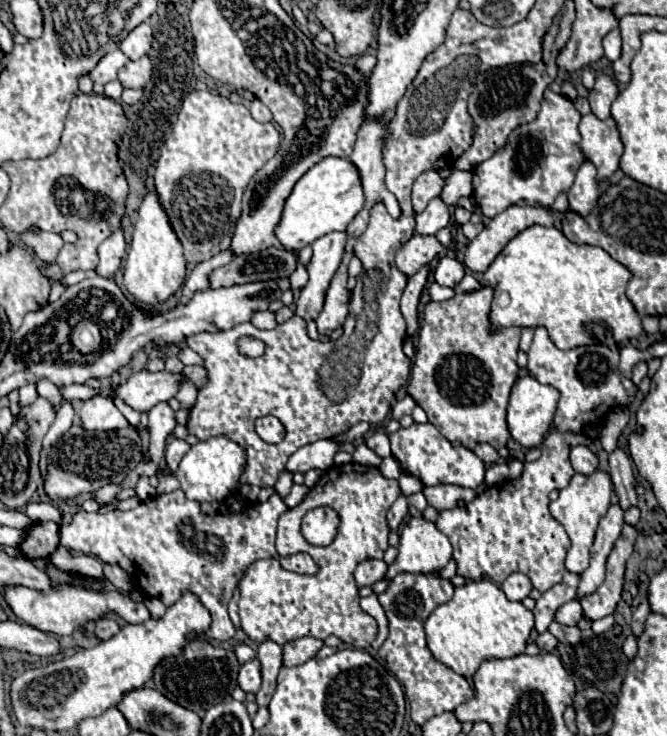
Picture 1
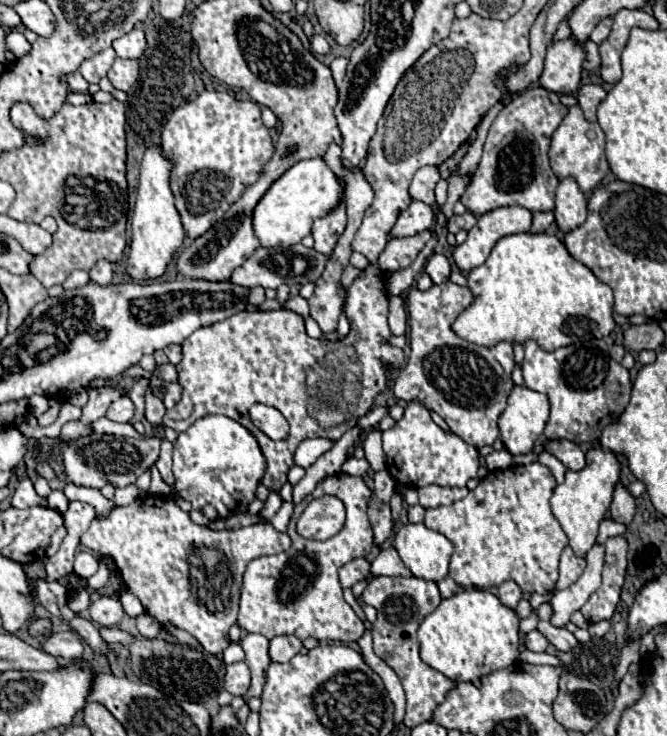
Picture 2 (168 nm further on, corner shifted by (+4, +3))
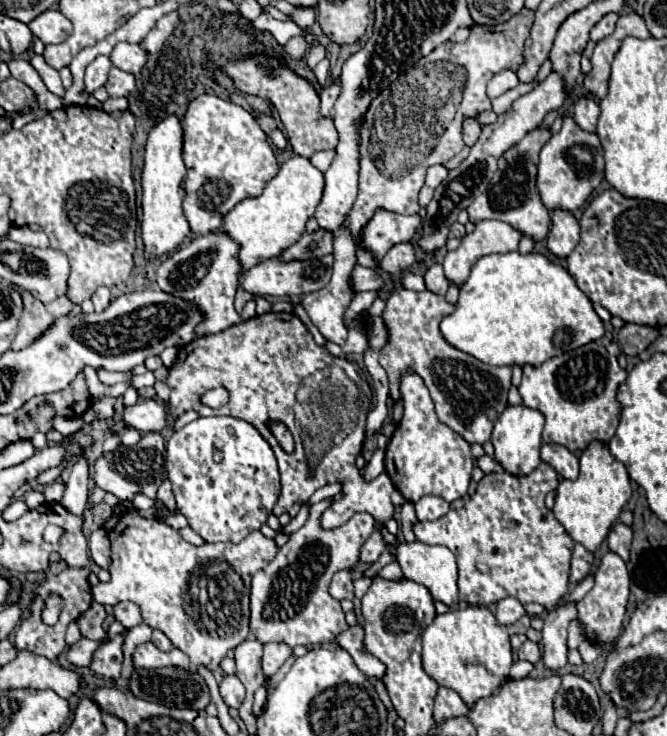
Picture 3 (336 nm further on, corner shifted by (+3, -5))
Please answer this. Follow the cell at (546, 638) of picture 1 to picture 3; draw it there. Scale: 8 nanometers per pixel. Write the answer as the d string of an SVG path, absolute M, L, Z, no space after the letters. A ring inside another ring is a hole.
M526 641L526 643L518 649L518 657L520 657L520 659L526 659L526 661L530 661L530 663L540 661L540 659L542 659L542 653L540 653L538 643L534 643L534 641Z

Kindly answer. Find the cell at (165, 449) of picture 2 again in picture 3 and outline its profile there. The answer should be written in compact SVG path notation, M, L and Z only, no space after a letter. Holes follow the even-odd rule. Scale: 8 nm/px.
M168 479L162 481L162 485L158 487L158 499L168 507L168 509L176 509L176 503L174 503L174 493L172 493L172 485Z

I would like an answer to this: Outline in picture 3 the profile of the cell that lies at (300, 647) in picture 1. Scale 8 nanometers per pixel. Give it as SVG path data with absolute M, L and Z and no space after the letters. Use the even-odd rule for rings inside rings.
M266 643L262 657L264 675L272 677L286 663L288 657L292 657L292 647L288 647L286 643Z

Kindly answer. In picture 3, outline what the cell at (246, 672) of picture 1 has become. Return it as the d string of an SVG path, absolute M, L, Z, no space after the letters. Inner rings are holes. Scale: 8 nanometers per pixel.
M226 675L220 683L220 695L224 699L224 703L228 707L234 707L238 709L244 701L244 687L242 687L242 681L236 677L236 675Z

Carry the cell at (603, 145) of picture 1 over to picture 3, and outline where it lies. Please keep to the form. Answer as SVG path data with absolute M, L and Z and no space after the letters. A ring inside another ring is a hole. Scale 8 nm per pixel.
M564 117L562 129L550 137L540 151L538 163L538 191L544 205L552 211L556 207L566 211L580 209L592 191L604 179L604 151L596 133L582 131L572 117Z

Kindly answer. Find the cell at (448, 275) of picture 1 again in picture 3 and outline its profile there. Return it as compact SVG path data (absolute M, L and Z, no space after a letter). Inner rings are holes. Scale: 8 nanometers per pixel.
M440 263L430 265L430 269L426 271L424 279L426 279L426 287L428 287L428 291L432 291L432 293L436 293L436 295L446 295L450 281L446 279L444 269L442 269Z

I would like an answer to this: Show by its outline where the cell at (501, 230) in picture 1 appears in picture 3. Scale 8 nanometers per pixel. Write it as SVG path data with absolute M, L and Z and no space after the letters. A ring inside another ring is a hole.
M486 219L476 225L474 233L462 237L462 243L456 251L448 251L444 257L444 273L448 281L460 285L470 277L470 269L478 259L490 253L508 253L516 251L522 233L508 223Z

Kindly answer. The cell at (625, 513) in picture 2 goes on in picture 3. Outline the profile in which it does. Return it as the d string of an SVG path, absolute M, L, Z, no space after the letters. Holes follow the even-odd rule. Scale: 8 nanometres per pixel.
M618 521L610 535L608 535L608 547L610 551L618 553L624 561L628 561L628 551L630 551L630 541L632 541L632 529L628 525L624 525L622 521Z

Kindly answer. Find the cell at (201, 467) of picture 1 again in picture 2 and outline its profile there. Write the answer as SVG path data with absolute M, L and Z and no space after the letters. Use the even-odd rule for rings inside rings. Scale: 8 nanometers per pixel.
M205 415L189 429L181 431L173 443L175 491L201 511L207 519L227 519L231 513L245 513L257 497L257 485L267 469L265 455L257 439L235 419L225 415Z

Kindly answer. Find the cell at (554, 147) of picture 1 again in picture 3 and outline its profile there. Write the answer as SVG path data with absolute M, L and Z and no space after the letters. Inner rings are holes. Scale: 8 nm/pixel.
M538 125L536 129L528 131L520 143L516 143L514 147L510 147L502 155L502 159L498 161L498 171L494 173L494 177L490 181L490 191L484 191L482 195L478 195L474 199L474 203L466 209L472 223L480 223L484 219L498 219L498 221L510 223L512 227L516 227L524 235L534 237L534 241L542 241L548 235L550 211L546 209L546 205L542 203L542 199L538 195L538 187L536 187L538 171L536 171L536 167L538 167L540 149L544 147L544 143L550 137L552 137L552 131Z

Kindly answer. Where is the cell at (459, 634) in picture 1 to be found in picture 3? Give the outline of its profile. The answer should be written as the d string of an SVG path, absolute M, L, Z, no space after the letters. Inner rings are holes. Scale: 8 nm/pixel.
M482 605L452 609L436 615L434 623L422 635L422 665L424 671L442 687L454 689L466 705L492 695L510 673L512 647L506 625L500 625L494 613Z

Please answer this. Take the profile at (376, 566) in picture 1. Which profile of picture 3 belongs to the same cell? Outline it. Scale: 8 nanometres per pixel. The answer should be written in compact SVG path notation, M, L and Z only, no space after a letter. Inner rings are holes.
M338 571L330 583L330 595L338 601L354 599L354 581L350 571Z

